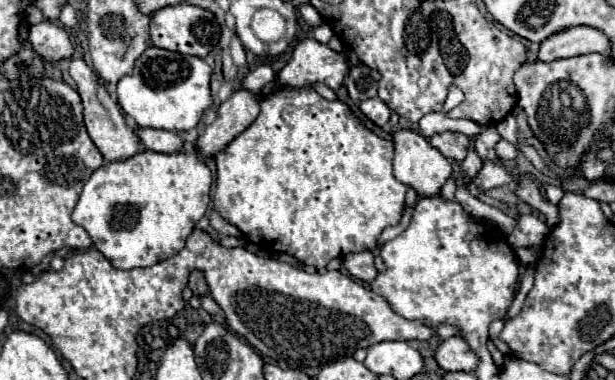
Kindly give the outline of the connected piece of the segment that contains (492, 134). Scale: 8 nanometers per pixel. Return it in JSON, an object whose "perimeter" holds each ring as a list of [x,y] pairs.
{"perimeter":[[[494,125],[481,126],[481,134],[477,136],[477,142],[475,142],[475,150],[481,158],[491,158],[495,160],[498,165],[502,165],[502,160],[493,151],[497,142],[501,139],[496,127]]]}

